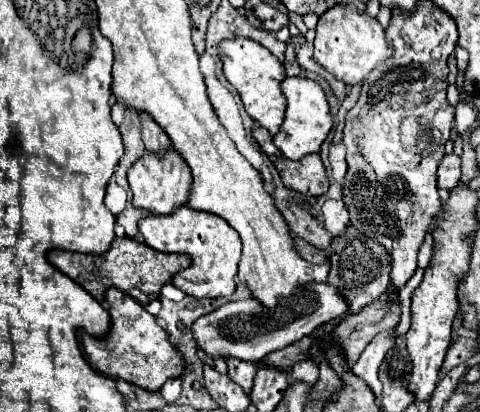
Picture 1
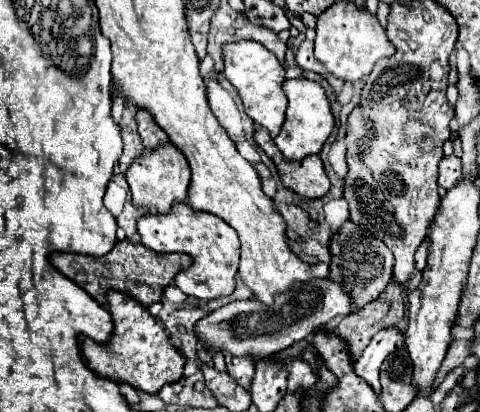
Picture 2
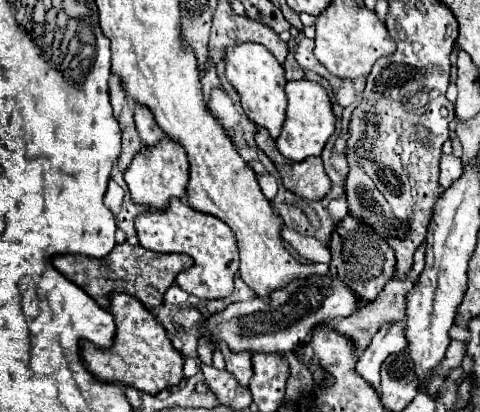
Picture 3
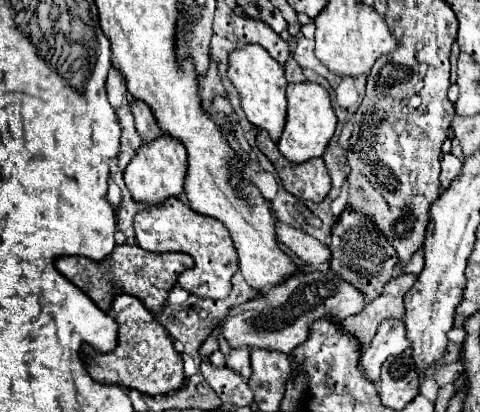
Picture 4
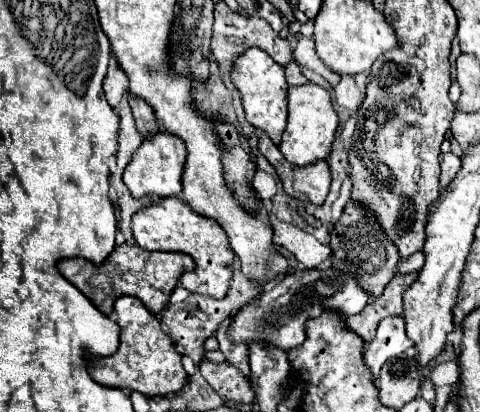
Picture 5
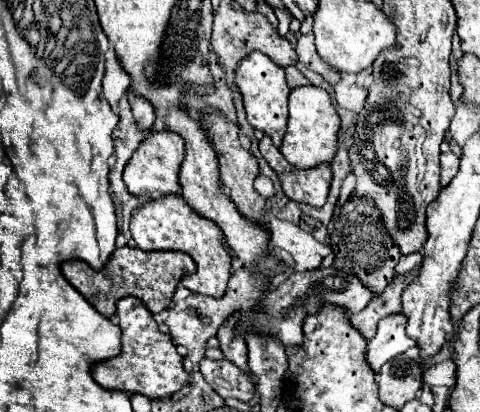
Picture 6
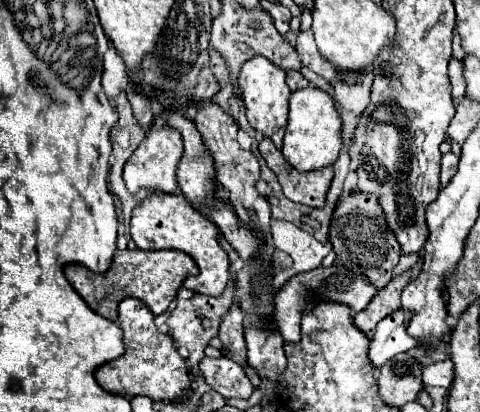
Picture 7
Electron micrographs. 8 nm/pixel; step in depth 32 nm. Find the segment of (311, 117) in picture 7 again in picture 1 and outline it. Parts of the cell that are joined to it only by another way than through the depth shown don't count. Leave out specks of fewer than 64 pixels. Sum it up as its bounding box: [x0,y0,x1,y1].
[274,76,332,160]

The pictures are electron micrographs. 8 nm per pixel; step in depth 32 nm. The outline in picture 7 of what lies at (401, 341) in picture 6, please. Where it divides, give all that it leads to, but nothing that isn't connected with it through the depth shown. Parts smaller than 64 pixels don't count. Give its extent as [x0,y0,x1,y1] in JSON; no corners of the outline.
[368,310,418,368]

